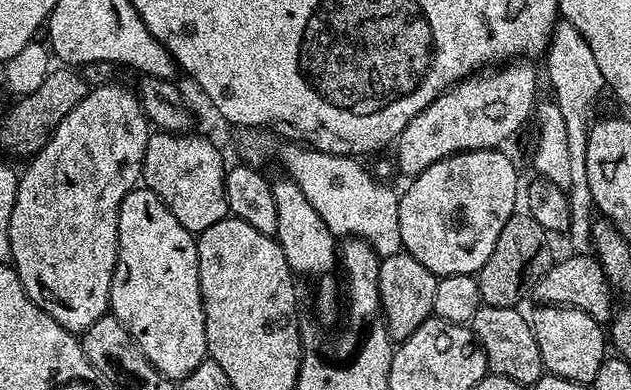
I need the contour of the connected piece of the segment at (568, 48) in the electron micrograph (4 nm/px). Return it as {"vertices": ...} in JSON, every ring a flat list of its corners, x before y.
{"vertices":[[559,19,553,28,553,34,550,36,550,44,544,53,544,61,546,60,546,72,544,68,544,74,548,76,548,80,552,86,553,99,557,106,560,107,560,114,564,117,564,124,567,127,567,135,568,135,568,170,569,170,569,182,566,185,566,193,569,198,569,212,570,212,570,222,566,231,566,238,568,238,568,244,570,246,569,251,574,253,575,255,589,255,591,250,593,249,593,244,591,242,591,226,594,221,594,199,591,194,591,187,588,186,588,174,587,174,587,134,590,131,590,125,592,123,592,115,590,116,590,108,597,98,598,94,605,89,605,84,603,82,603,74,600,72,600,66,596,63,596,58,593,57,592,48,588,46,588,42,586,42,583,36,580,34,578,30,570,22,567,20]]}

